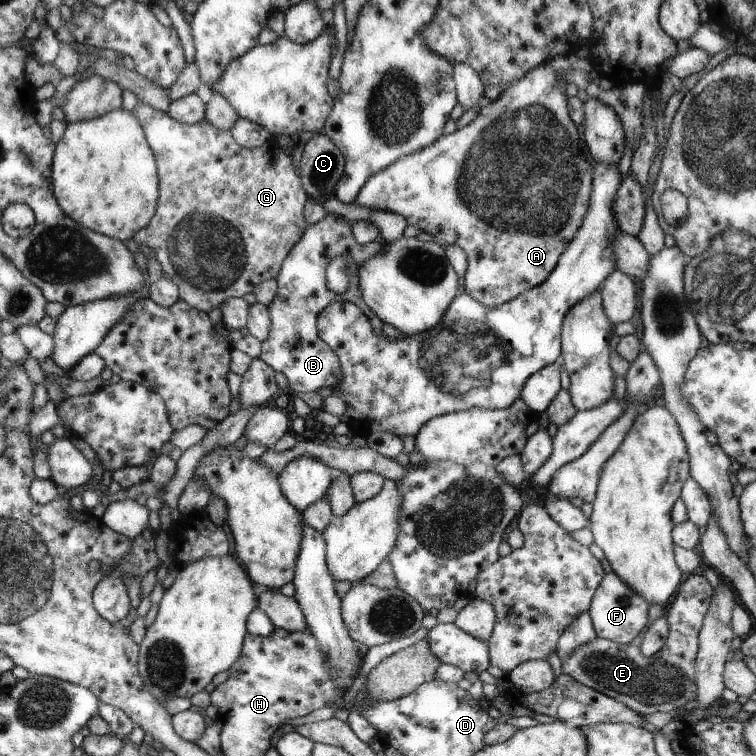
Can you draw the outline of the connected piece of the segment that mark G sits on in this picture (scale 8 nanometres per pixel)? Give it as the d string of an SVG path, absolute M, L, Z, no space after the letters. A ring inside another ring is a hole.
M139 102L130 112L135 114L146 133L147 141L155 153L155 160L159 163L160 175L159 207L156 209L151 222L134 236L134 240L140 245L144 244L152 248L155 258L163 268L163 272L178 286L180 299L194 308L209 313L214 307L224 304L228 299L241 298L248 292L254 292L256 286L260 283L278 278L279 272L282 270L282 264L295 248L294 244L298 243L300 238L303 238L302 234L306 232L304 202L309 196L306 196L306 192L304 192L304 188L298 180L298 172L292 164L292 154L287 155L273 139L264 143L262 147L246 148L235 140L230 131L218 130L204 119L191 125L180 123L167 112L160 112L146 103Z

